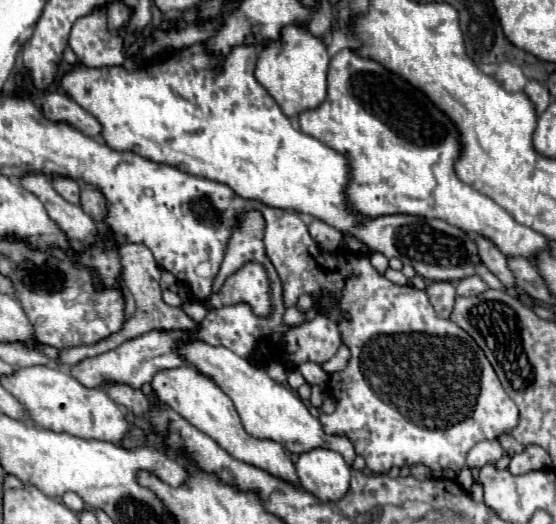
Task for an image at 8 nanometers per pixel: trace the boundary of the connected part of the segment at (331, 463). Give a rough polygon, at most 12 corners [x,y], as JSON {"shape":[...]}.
{"shape":[[338,452],[300,454],[302,488],[324,502],[344,498],[350,468]]}

